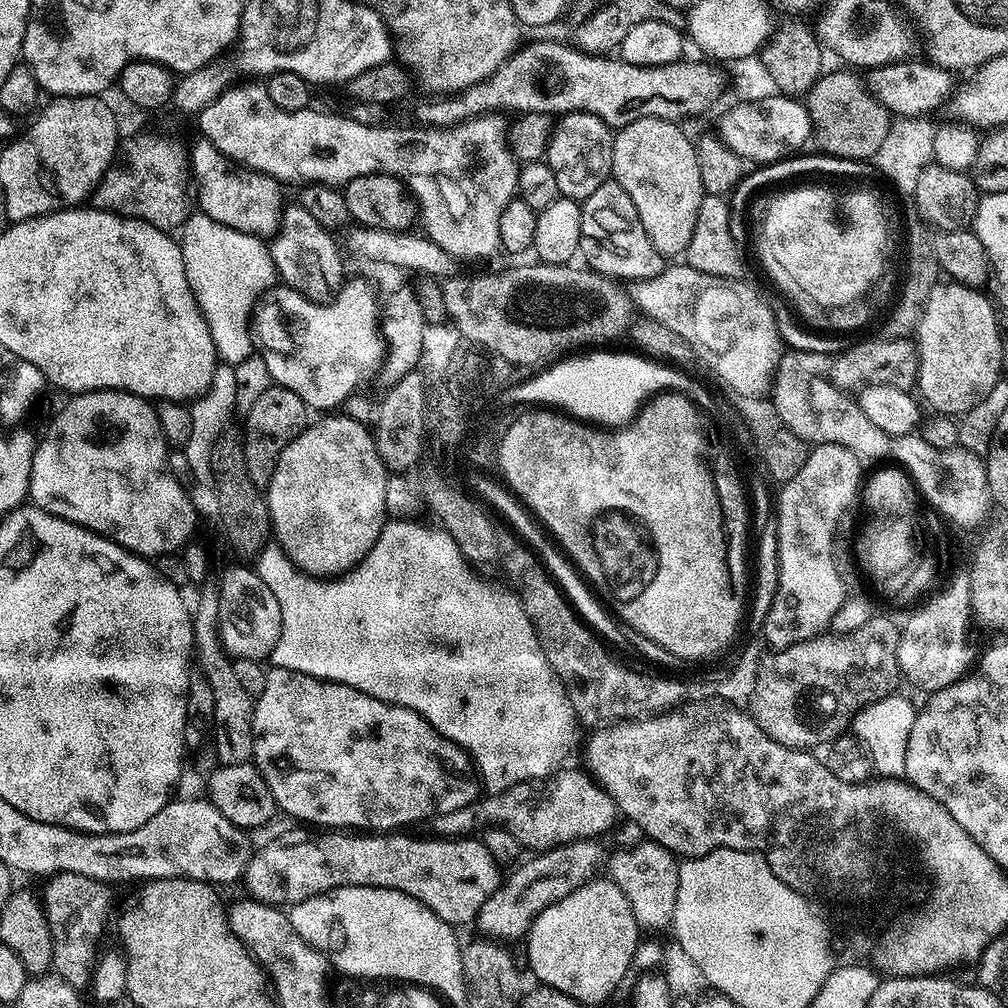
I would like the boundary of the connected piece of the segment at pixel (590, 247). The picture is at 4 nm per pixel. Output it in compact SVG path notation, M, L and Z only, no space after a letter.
M614 182L598 186L594 194L587 196L580 204L582 214L582 238L579 255L584 256L583 263L593 272L600 272L609 278L617 278L622 282L645 280L662 274L666 266L665 257L654 250L646 230L642 230L642 222L638 218L638 210L634 210L634 202L630 202L630 194L622 190Z

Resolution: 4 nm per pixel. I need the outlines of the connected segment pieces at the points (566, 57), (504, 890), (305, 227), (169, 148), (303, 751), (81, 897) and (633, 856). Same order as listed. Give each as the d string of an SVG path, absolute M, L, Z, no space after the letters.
M536 40L533 44L526 44L517 47L511 58L498 66L490 78L448 97L435 99L432 102L434 104L422 105L416 112L420 119L417 121L433 128L451 128L463 120L500 114L505 111L503 108L509 108L512 114L585 112L602 118L609 128L619 130L622 129L622 112L634 114L652 104L658 96L658 90L664 90L664 78L668 74L666 70L672 70L674 74L672 64L638 66L607 55L591 56L589 52L582 52L567 43L559 44L556 40Z
M591 839L577 840L533 855L533 860L524 860L512 873L517 872L509 880L507 877L506 882L501 883L494 894L490 894L490 898L486 898L478 917L478 924L484 927L484 932L488 935L485 937L496 942L523 941L542 910L593 879L595 872L592 871L596 868L594 845L596 844Z
M292 202L285 207L280 230L270 244L272 261L279 279L315 304L327 304L335 300L346 283L344 260L340 257L340 248L332 236L335 235L329 229L314 222L313 216L302 210L299 202Z
M140 132L119 145L116 159L90 197L93 208L135 216L155 228L179 229L190 215L190 152L180 140L160 132Z
M273 667L268 672L266 690L262 690L262 694L255 697L252 709L252 760L262 774L281 813L285 812L286 815L293 816L296 822L303 822L308 826L323 826L328 830L371 830L376 834L384 834L389 830L402 830L398 828L404 828L407 824L416 824L419 820L428 822L434 816L450 814L451 811L470 807L481 799L480 792L482 793L482 781L471 756L453 740L434 730L434 726L430 726L430 722L418 715L414 709L387 704L385 700L374 698L370 694L362 694L362 690L354 690L349 684L319 680L316 676L285 668Z
M57 872L42 891L42 903L52 939L51 971L77 990L92 983L92 969L98 961L96 943L104 932L108 911L112 908L113 889L102 880L86 878L84 874Z
M649 840L616 853L610 860L609 879L612 879L630 902L635 920L641 929L667 929L677 905L679 861L660 844Z

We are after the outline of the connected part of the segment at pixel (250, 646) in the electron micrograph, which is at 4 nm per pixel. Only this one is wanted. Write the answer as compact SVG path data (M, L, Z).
M251 567L232 568L224 577L219 577L218 583L220 585L220 645L233 660L267 661L282 630L282 610L278 606L278 598L270 594L270 586L266 586L266 582L262 582L260 575Z

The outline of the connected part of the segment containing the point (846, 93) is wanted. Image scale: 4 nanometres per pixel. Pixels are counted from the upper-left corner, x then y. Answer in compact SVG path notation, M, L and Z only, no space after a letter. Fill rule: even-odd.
M825 71L812 84L806 94L806 111L810 125L810 136L816 140L815 151L837 160L871 161L875 152L886 139L890 113L872 97L872 93L848 72Z

